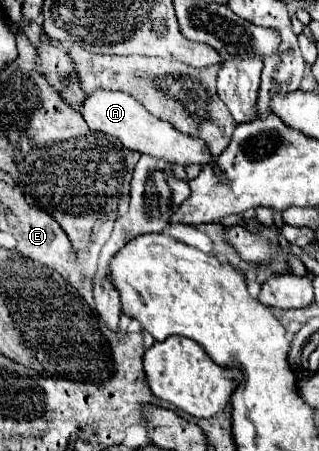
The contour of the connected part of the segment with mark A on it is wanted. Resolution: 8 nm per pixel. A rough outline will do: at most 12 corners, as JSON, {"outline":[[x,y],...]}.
{"outline":[[123,91],[83,103],[91,131],[171,165],[221,169],[201,137],[179,133]]}

